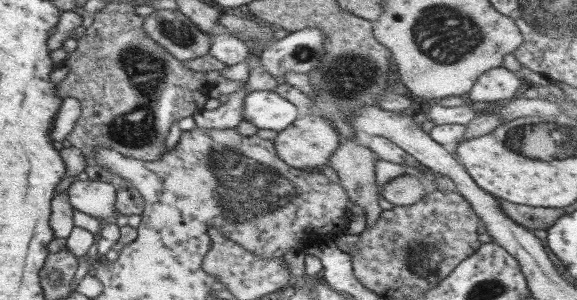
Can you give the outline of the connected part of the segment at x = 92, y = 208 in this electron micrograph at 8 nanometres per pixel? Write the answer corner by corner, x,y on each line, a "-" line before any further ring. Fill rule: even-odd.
94,180
74,182
66,188
68,204
80,213
104,221
112,221
116,213
114,201
116,193
110,183

